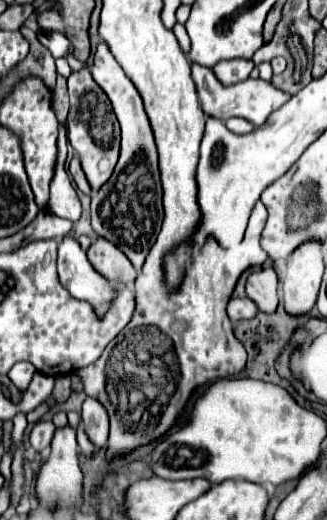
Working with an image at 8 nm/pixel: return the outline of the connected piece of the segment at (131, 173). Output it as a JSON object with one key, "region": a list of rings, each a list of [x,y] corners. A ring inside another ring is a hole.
{"region":[[[100,41],[96,47],[90,73],[92,73],[92,79],[102,87],[102,91],[112,101],[114,113],[122,129],[120,159],[116,163],[116,169],[112,177],[106,181],[106,185],[102,185],[100,191],[92,193],[92,229],[100,237],[106,237],[114,245],[118,245],[118,249],[122,249],[122,253],[132,261],[132,265],[138,271],[160,233],[160,225],[164,217],[154,133],[152,133],[138,89],[126,77],[122,67],[116,63],[114,55],[110,53],[104,41]]]}

